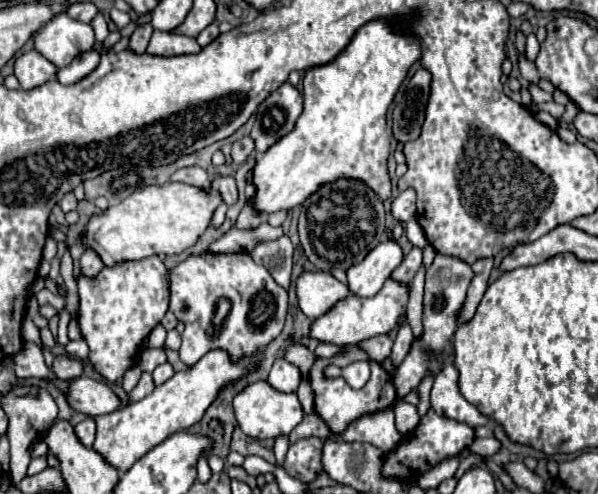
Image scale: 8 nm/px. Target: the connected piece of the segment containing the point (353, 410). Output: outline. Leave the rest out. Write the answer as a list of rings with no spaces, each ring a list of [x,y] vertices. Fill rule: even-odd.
[[[357,345],[347,347],[343,353],[333,355],[333,357],[329,357],[329,359],[317,359],[317,361],[313,363],[313,367],[311,367],[309,383],[311,383],[313,391],[315,391],[315,411],[317,411],[317,415],[329,425],[329,429],[331,429],[333,433],[345,431],[345,427],[347,427],[351,421],[359,419],[361,415],[367,415],[367,413],[373,413],[373,411],[379,411],[379,409],[387,409],[391,403],[395,403],[395,389],[393,389],[393,379],[391,379],[391,375],[389,375],[377,361],[369,359],[369,355],[367,355],[363,349],[359,349]],[[355,361],[369,361],[369,365],[371,365],[371,379],[367,381],[365,387],[361,387],[361,389],[351,389],[343,377],[323,379],[323,373],[321,373],[323,367],[327,367],[327,365],[347,367],[347,365],[351,365],[351,363],[355,363]]]

